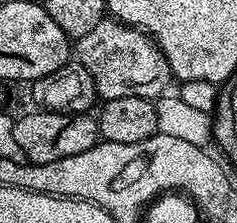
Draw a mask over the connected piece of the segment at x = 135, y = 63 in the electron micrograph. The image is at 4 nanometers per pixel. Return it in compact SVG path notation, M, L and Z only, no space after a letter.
M107 17L76 40L75 59L91 73L95 89L102 100L115 97L143 97L156 100L170 90L169 66L157 44L143 31L126 27L119 20Z

